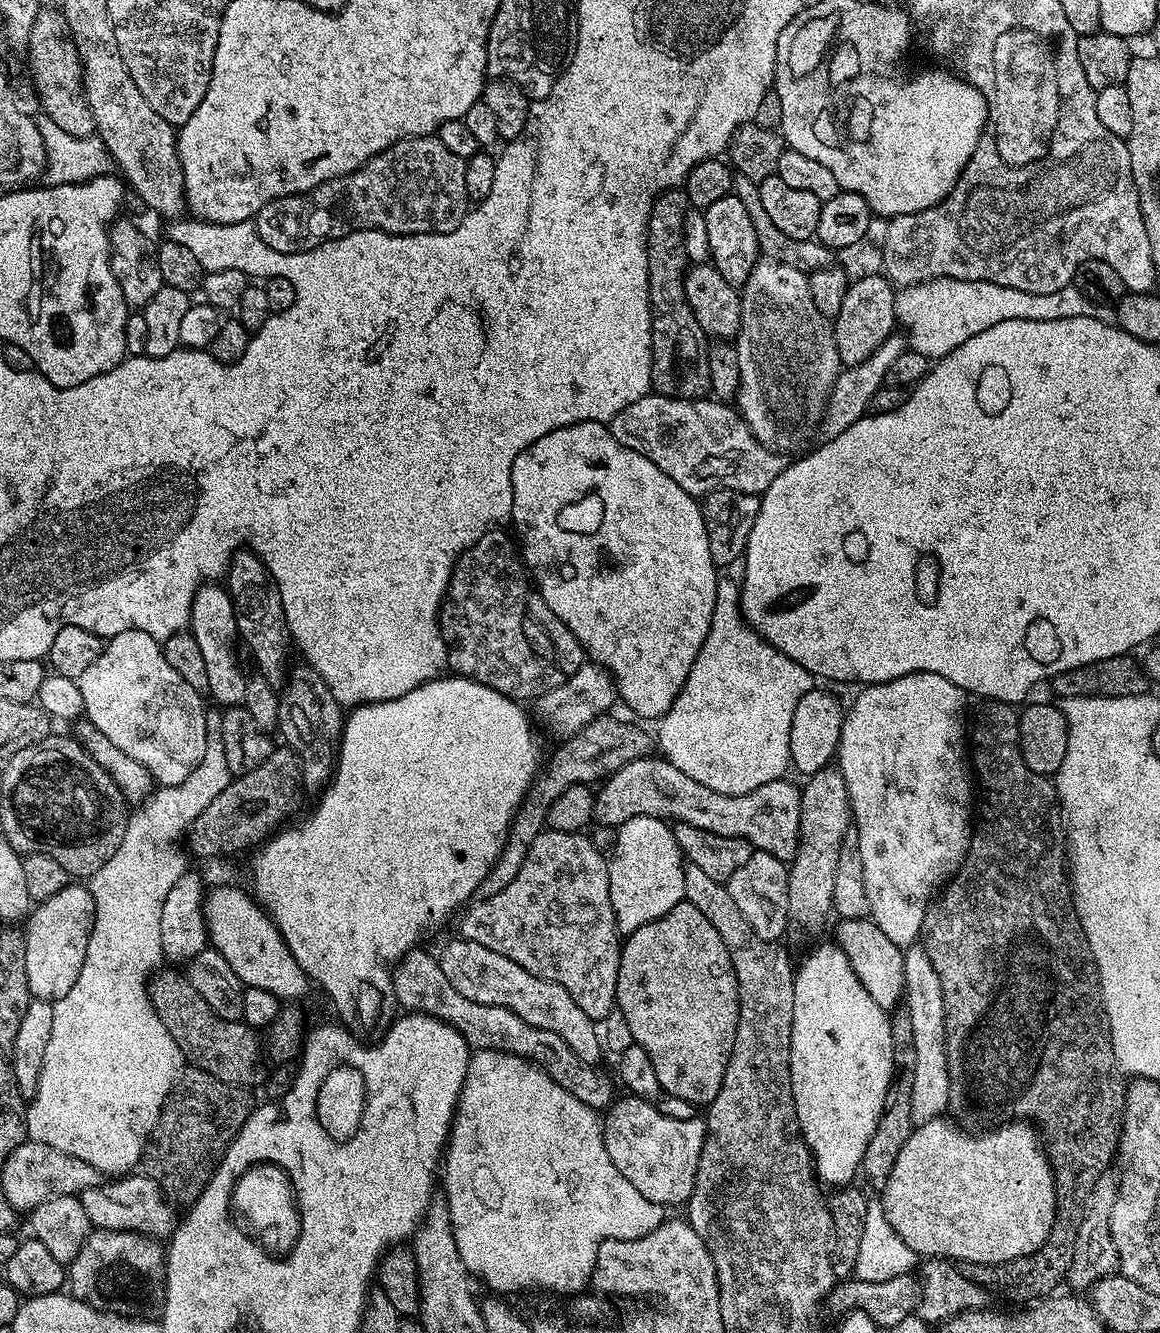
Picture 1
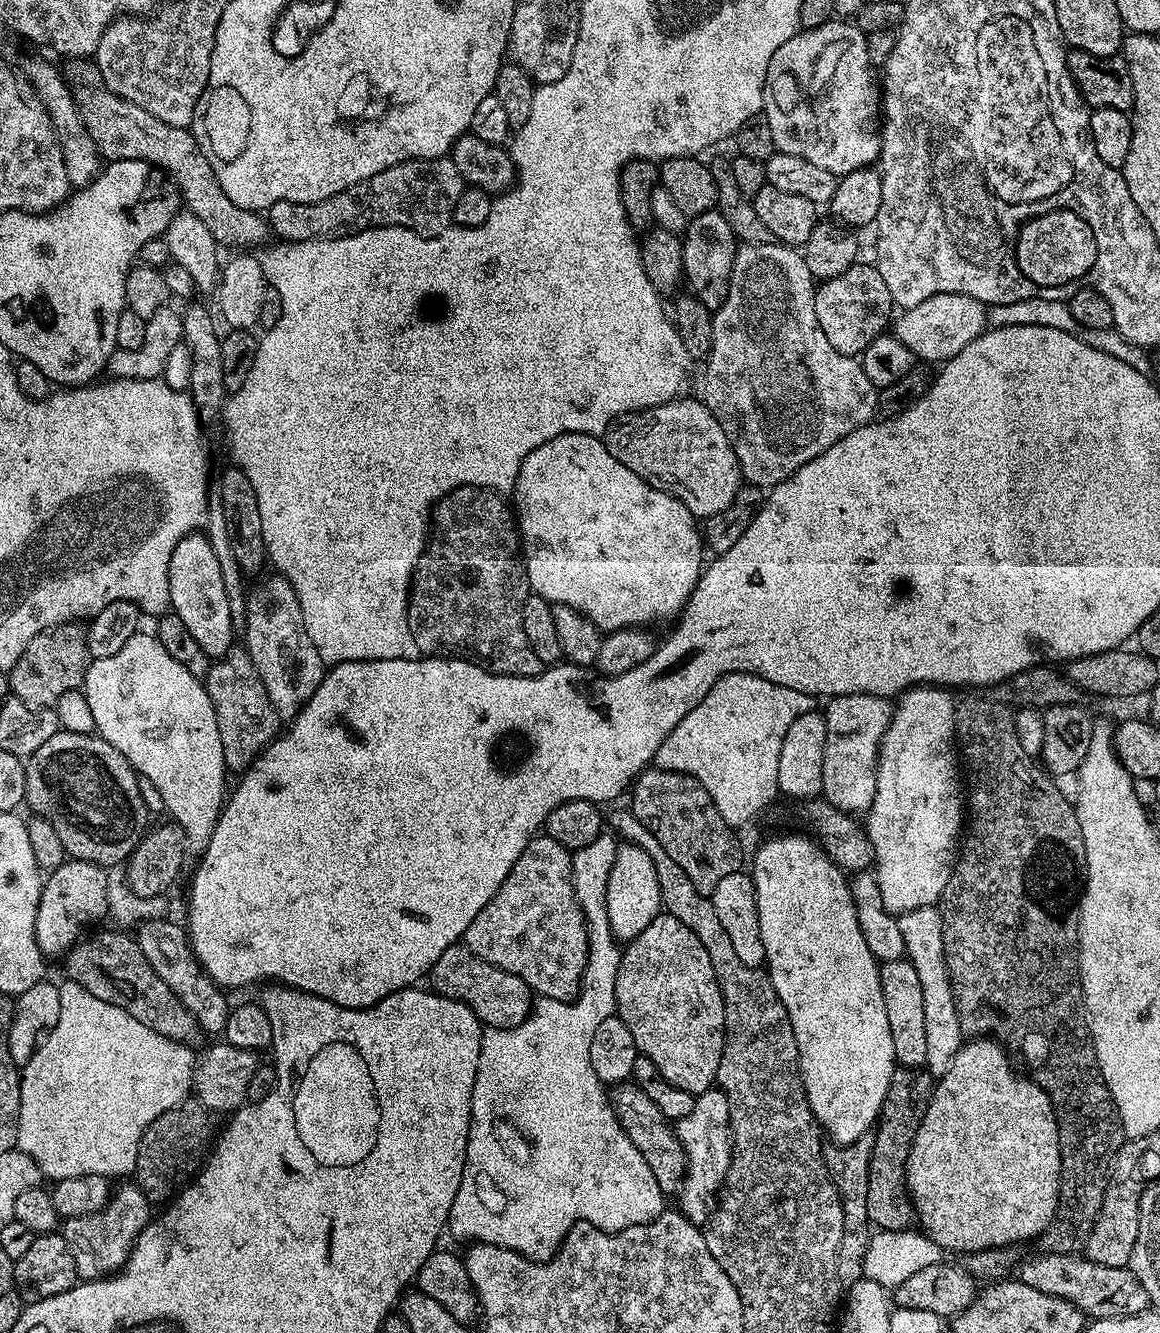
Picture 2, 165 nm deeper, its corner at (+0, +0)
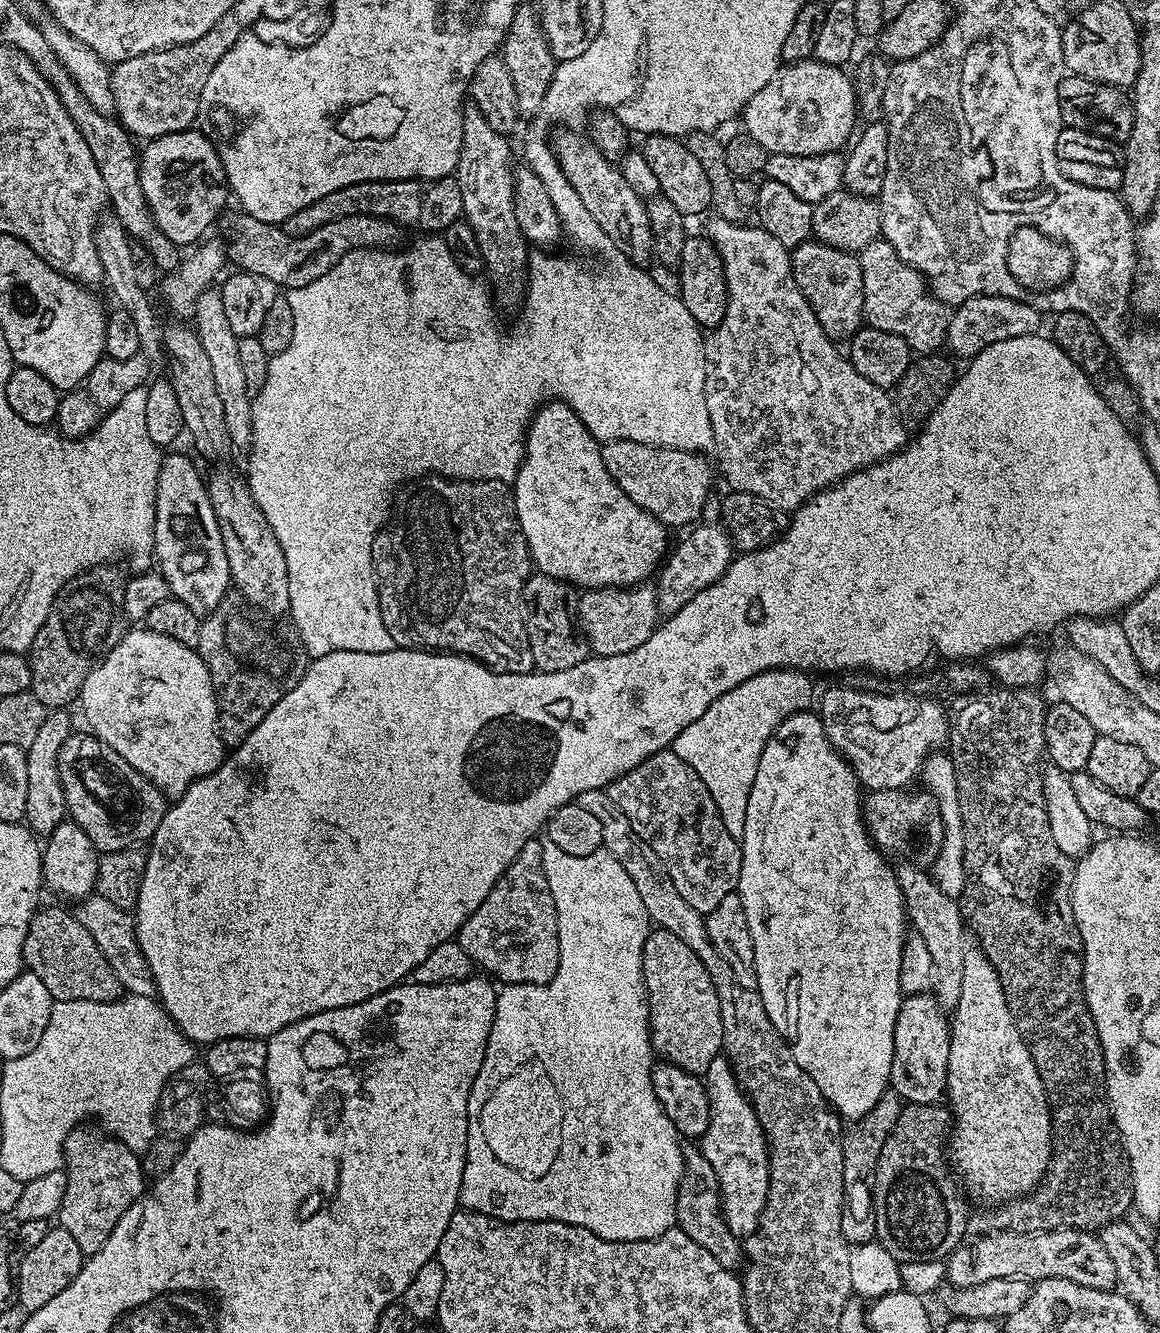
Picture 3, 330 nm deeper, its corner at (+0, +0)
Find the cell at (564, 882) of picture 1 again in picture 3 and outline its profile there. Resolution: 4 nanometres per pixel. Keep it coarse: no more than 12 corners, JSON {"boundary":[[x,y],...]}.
{"boundary":[[539,839],[526,842],[458,942],[501,985],[560,965]]}

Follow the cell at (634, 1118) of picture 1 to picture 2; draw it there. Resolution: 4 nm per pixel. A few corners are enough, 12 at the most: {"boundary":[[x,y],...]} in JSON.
{"boundary":[[726,1094],[675,1121],[686,1154],[678,1210],[708,1223],[732,1161]]}

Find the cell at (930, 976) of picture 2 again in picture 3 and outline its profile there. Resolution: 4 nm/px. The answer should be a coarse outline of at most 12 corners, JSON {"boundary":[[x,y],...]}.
{"boundary":[[895,865],[904,913],[934,958],[941,1009],[958,1006],[966,921],[927,871]]}

